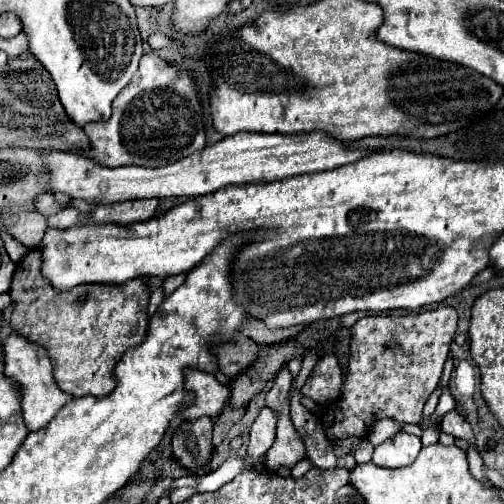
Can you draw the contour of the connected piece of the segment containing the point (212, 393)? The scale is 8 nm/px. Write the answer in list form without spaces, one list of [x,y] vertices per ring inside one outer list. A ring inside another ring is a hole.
[[[184,369],[184,387],[188,393],[194,393],[192,405],[186,405],[180,413],[184,419],[198,419],[208,415],[216,419],[228,401],[228,389],[216,381],[212,373],[198,369]]]

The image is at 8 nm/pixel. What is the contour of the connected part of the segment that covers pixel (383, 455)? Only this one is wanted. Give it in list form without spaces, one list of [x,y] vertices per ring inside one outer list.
[[[398,433],[374,449],[372,463],[388,469],[406,467],[412,465],[412,461],[416,461],[420,449],[422,449],[420,437],[410,433]]]

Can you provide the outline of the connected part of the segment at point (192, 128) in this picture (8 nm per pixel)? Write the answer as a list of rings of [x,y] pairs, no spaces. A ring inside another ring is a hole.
[[[156,53],[142,55],[132,81],[112,103],[112,117],[84,127],[92,141],[92,159],[106,167],[164,167],[176,163],[206,147],[206,131],[196,111],[202,111],[202,107],[194,77],[182,67],[166,63]]]

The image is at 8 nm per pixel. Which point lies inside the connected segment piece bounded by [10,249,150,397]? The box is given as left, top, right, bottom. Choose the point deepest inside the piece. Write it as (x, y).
(85, 331)

